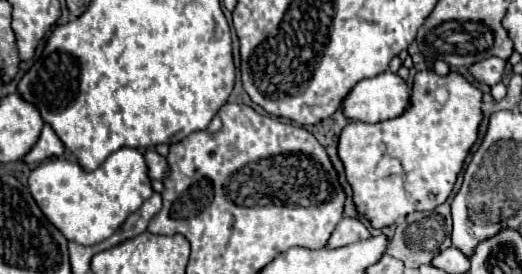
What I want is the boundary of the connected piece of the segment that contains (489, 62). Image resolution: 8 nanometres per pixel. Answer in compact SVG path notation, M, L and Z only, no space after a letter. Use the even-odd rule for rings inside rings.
M486 58L482 62L472 64L470 72L474 74L474 78L478 82L494 86L494 84L498 84L502 80L504 68L506 68L506 60L502 60L502 58Z

